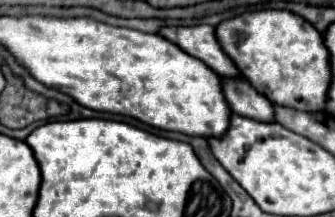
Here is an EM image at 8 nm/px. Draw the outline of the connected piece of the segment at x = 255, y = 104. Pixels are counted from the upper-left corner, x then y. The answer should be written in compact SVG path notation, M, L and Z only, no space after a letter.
M222 79L224 81L224 95L230 103L234 113L244 117L252 117L254 121L274 121L272 103L256 93L256 89L246 79Z

